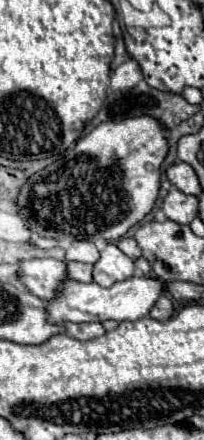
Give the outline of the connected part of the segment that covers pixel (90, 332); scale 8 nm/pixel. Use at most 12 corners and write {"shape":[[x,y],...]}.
{"shape":[[67,321],[67,335],[87,341],[105,333],[103,325],[71,323]]}

